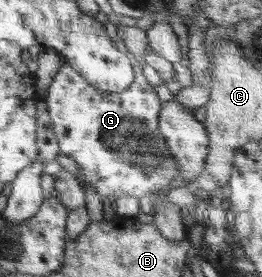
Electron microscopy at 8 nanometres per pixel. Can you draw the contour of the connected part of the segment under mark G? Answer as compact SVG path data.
M133 60L132 67L135 71L134 81L128 89L114 93L96 88L74 67L64 63L54 75L48 93L43 98L48 105L48 112L54 126L52 129L58 140L60 153L76 161L82 175L79 180L82 189L86 191L87 187L91 187L96 190L100 194L102 203L116 202L124 195L138 199L144 195L152 198L156 192L167 193L170 181L179 179L178 165L159 130L159 114L163 103L158 99L154 86L144 79L140 62Z

